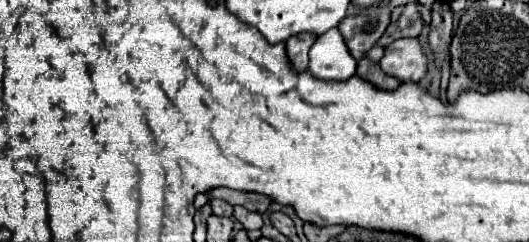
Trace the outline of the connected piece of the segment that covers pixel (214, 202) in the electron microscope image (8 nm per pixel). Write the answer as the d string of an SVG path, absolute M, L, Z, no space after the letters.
M209 199L209 203L213 207L213 215L217 215L217 217L231 217L233 215L233 207L227 201L223 201L223 199Z

